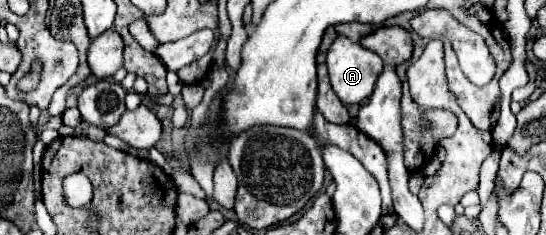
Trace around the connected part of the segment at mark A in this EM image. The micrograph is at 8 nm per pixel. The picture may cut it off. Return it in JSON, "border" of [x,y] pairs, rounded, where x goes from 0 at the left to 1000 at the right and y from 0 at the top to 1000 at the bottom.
{"border":[[[619,153],[604,196],[597,281],[601,281],[601,315],[604,315],[604,357],[615,391],[615,409],[630,443],[659,443],[667,417],[674,417],[681,400],[685,349],[689,349],[692,315],[700,306],[703,264],[700,264],[700,247],[689,238],[689,221],[663,204],[656,179],[637,170],[634,153]]]}

